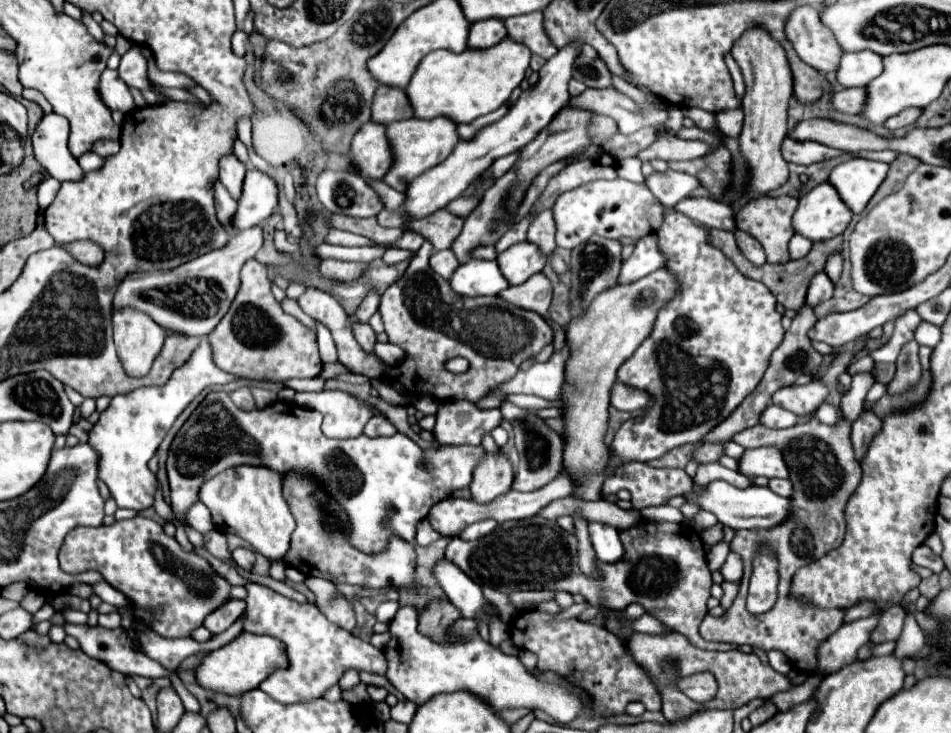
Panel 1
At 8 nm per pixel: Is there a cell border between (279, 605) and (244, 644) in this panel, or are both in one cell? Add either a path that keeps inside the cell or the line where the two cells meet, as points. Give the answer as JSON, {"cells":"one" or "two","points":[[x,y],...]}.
{"cells":"two","points":[[243,632],[275,637],[284,644],[289,667],[273,672],[259,688]]}

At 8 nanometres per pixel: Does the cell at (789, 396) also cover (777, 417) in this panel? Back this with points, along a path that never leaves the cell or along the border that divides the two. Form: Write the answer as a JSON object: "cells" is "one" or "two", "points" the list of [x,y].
{"cells":"two","points":[[771,404],[779,405],[780,407],[783,407],[784,409],[787,409],[788,411],[795,413],[799,418],[803,420]]}

